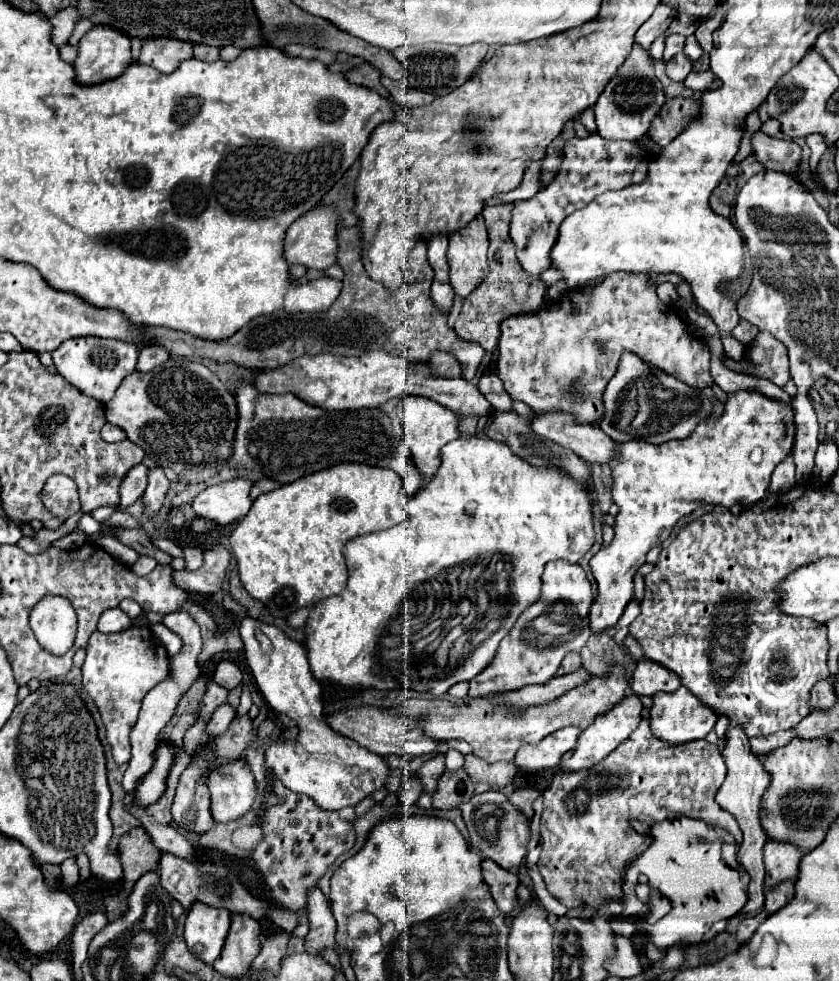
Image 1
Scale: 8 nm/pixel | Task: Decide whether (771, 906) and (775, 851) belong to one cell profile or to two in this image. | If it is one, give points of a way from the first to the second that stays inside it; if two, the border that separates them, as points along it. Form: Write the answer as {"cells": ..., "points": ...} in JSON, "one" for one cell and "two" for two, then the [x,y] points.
{"cells":"two","points":[[765,889],[770,889],[771,887],[776,886],[776,884],[779,884],[780,882],[786,880],[796,879]]}

